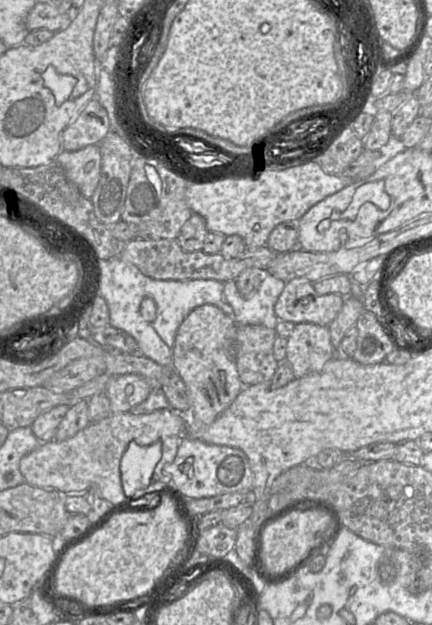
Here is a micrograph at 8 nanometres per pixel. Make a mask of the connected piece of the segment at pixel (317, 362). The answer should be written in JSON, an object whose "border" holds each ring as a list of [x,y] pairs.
{"border":[[[298,323],[287,338],[286,360],[294,377],[301,378],[312,372],[322,370],[334,358],[334,349],[327,326],[314,323]]]}

